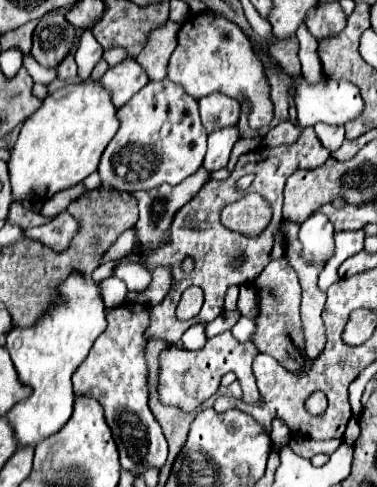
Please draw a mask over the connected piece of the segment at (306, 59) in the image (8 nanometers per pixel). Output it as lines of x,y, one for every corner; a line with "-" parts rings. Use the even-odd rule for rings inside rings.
302,23
296,31
296,37
300,41
300,63
302,63
302,71
304,71
304,77
310,79
312,83
316,83
322,75
322,69
320,69
320,59
316,55
316,45
318,41
310,35
310,31
306,29
306,25

